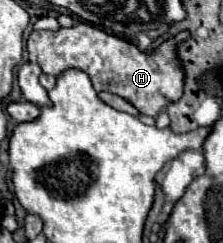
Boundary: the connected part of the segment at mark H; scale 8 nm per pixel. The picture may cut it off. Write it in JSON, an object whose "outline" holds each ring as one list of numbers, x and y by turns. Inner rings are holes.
{"outline":[[77,23,71,29,59,29,55,39,53,31,33,31,29,35,27,49,39,57,43,73,57,77,67,69,85,71,91,77,95,91,115,93,135,105,139,113,157,117,163,107,179,101,183,95,183,69,179,69,181,65,177,65,177,57,173,57,173,49,179,41,185,41,185,33,179,33,177,37,165,41,157,51,145,55,129,41,107,35,91,25]]}

